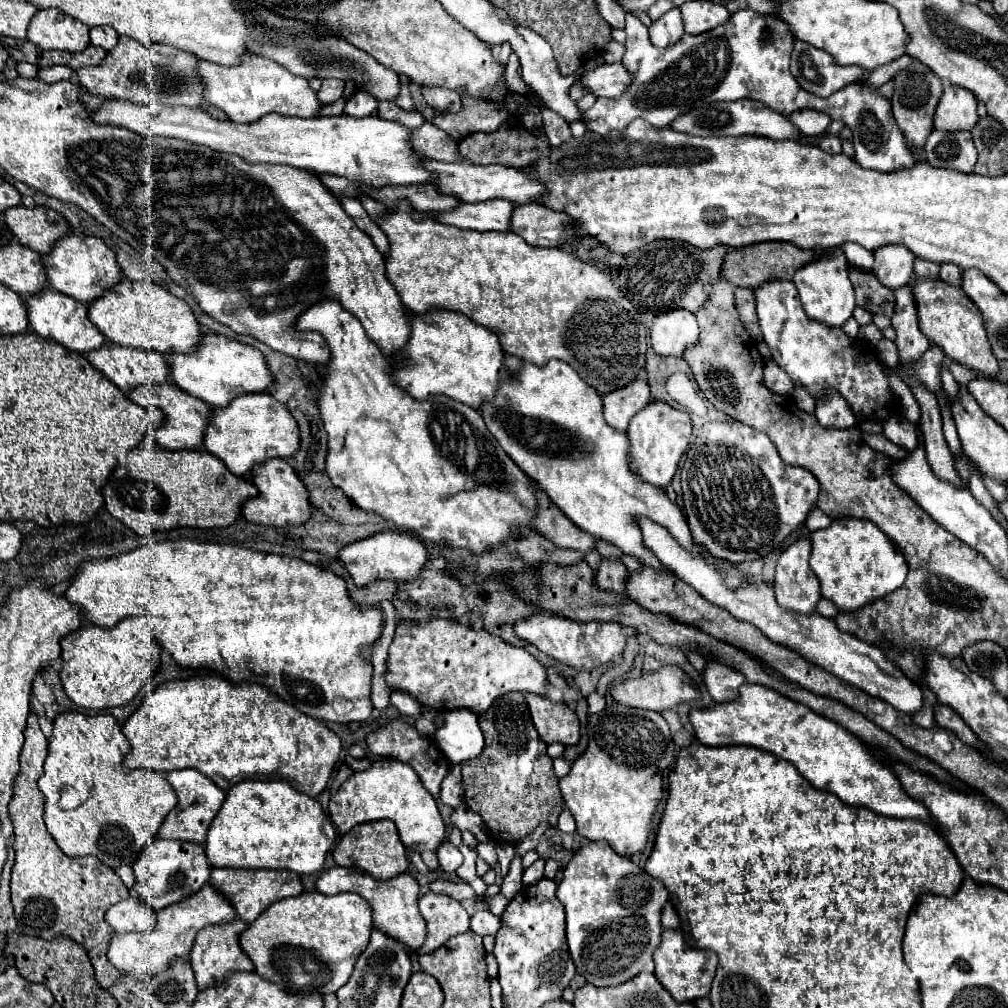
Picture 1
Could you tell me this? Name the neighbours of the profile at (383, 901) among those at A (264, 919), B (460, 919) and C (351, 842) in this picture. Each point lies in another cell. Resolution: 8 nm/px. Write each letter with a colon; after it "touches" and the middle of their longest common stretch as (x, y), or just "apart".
A: touches (356, 894)
B: touches (425, 923)
C: touches (370, 874)

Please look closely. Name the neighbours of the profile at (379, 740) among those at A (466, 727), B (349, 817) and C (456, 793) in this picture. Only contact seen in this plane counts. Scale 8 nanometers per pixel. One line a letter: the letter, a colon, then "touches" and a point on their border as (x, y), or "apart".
A: touches (441, 752)
B: touches (414, 770)
C: touches (442, 781)

